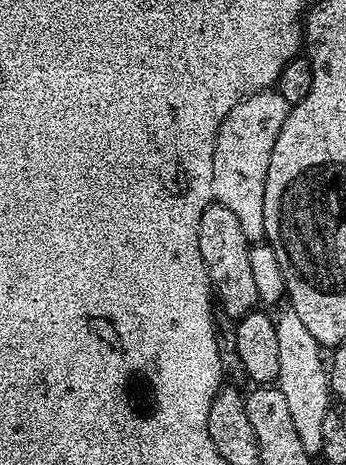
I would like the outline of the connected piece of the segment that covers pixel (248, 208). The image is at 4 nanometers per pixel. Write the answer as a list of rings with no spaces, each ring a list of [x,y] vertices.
[[[277,89],[261,90],[236,104],[218,127],[212,156],[213,201],[224,204],[240,220],[247,242],[258,244],[266,237],[264,232],[264,184],[268,180],[268,160],[276,136],[284,128],[291,103],[278,94]]]

